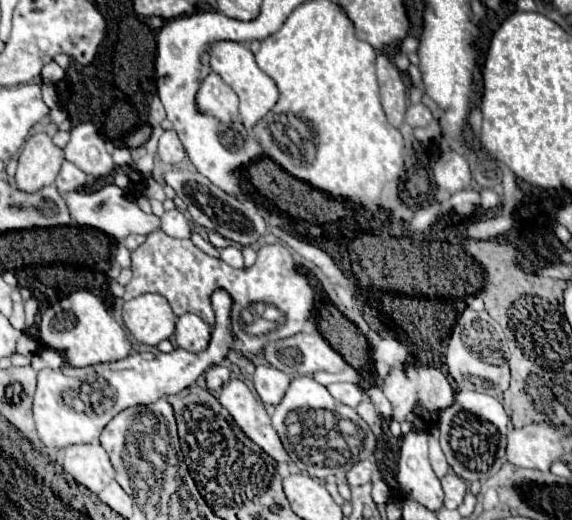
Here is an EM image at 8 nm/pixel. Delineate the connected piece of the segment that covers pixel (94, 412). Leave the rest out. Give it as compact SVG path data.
M217 289L211 297L217 323L211 333L209 347L205 351L189 353L175 349L171 353L133 353L121 361L99 363L93 367L69 367L41 369L37 391L33 399L33 417L37 423L39 439L47 447L69 447L75 443L95 443L105 425L123 409L135 405L151 405L163 395L173 395L195 383L195 379L213 363L227 357L231 335L231 297Z

